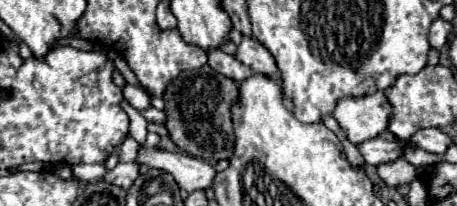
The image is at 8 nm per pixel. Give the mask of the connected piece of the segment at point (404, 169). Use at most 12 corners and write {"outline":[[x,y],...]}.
{"outline":[[406,159],[380,165],[378,175],[388,187],[416,179],[416,167]]}

